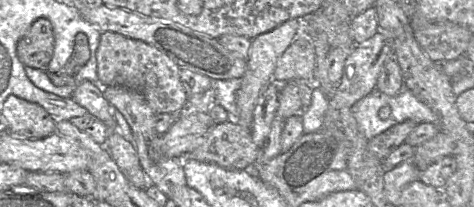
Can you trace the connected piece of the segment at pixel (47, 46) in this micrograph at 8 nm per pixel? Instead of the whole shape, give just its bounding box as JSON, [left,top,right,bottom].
[17,19,54,70]

